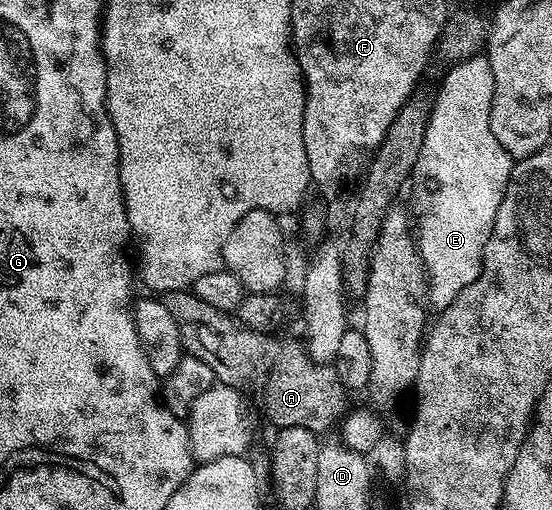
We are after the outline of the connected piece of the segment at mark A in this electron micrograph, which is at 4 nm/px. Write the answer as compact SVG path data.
M191 290L173 291L165 294L163 300L174 316L174 325L178 325L185 352L210 365L219 382L244 389L247 383L256 383L261 378L260 403L273 428L301 427L323 433L343 420L350 407L349 396L338 381L335 366L315 363L301 344L299 347L288 339L279 343L271 339L271 334L250 329L229 312L206 305Z

